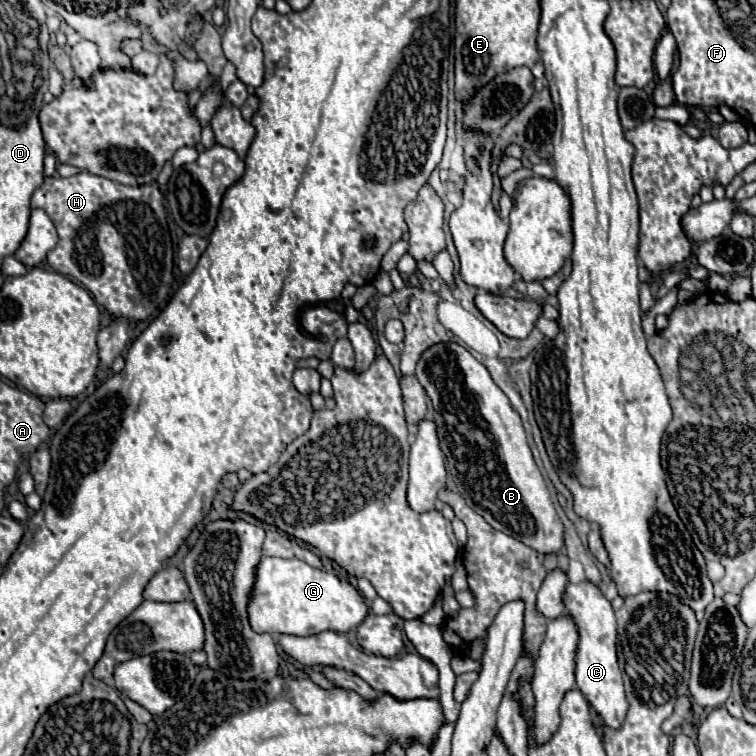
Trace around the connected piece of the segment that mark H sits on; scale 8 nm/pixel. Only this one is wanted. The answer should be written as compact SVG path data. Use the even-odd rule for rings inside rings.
M78 173L66 179L44 179L30 203L44 209L58 229L60 241L48 253L48 265L84 285L114 319L138 323L160 313L174 283L174 249L162 201L164 193L156 183L126 187L104 177Z

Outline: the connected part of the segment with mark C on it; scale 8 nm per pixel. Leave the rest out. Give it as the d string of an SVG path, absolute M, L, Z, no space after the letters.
M590 581L568 583L564 591L566 615L578 629L578 651L576 651L576 687L584 693L592 709L602 717L608 727L620 727L628 701L622 687L622 673L616 659L616 617L610 601L602 595L600 587Z

